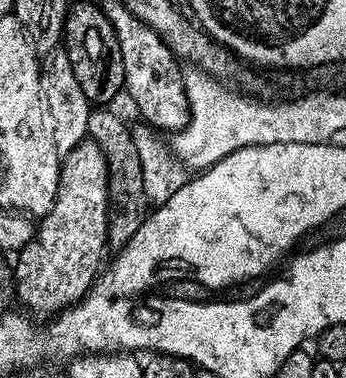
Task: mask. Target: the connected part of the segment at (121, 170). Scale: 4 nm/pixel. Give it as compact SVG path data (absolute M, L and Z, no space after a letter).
M113 108L90 109L87 128L88 137L99 144L109 165L108 247L121 250L142 227L151 208L149 187L145 170L139 160L139 148L133 139L130 123L125 123Z

